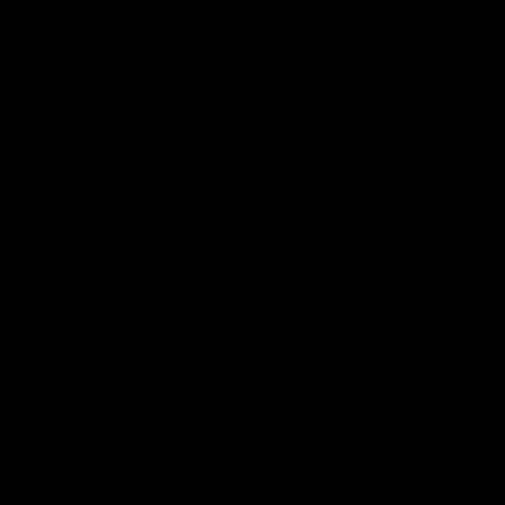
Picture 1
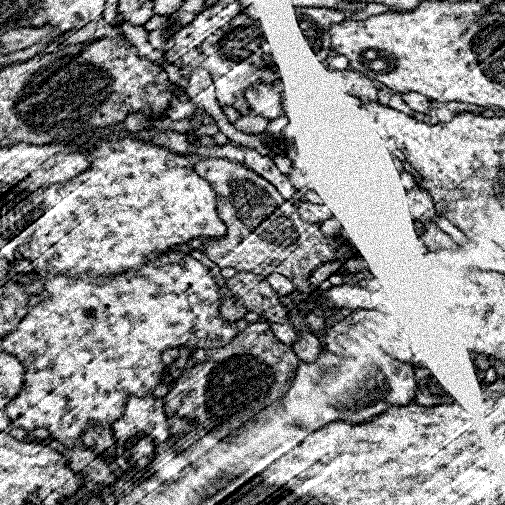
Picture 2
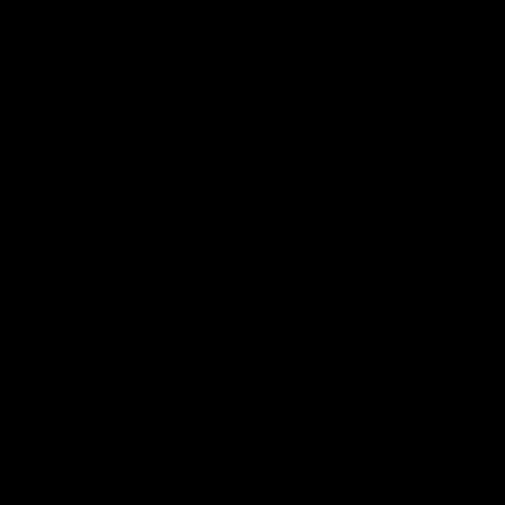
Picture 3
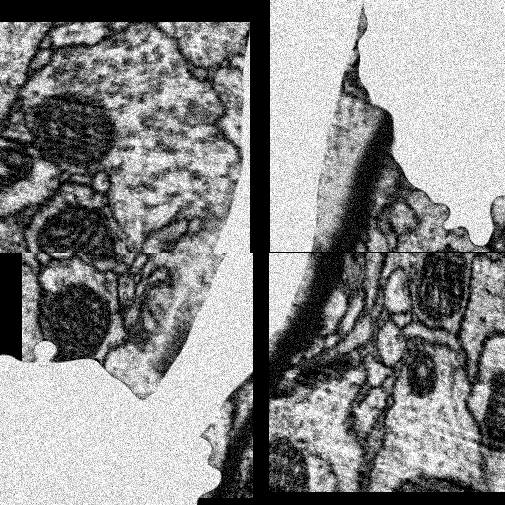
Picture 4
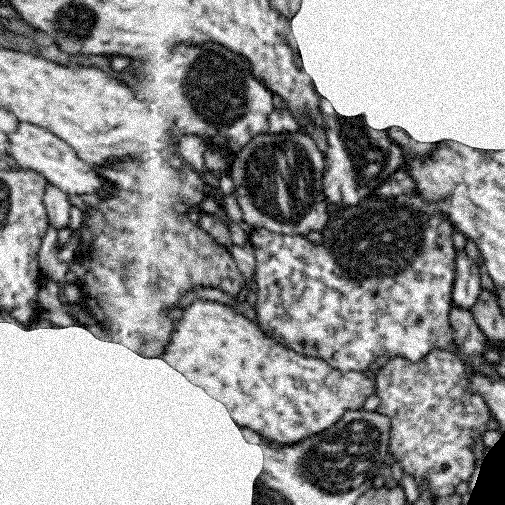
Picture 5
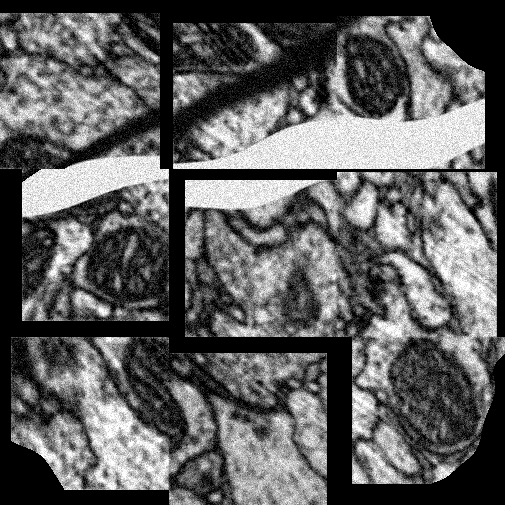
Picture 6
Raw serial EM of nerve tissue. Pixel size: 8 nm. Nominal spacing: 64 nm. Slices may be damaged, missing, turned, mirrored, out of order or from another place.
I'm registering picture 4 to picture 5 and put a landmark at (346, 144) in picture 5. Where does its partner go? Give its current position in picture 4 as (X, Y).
(1, 199)

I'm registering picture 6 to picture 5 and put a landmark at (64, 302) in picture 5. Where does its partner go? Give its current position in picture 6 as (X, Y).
(345, 281)

